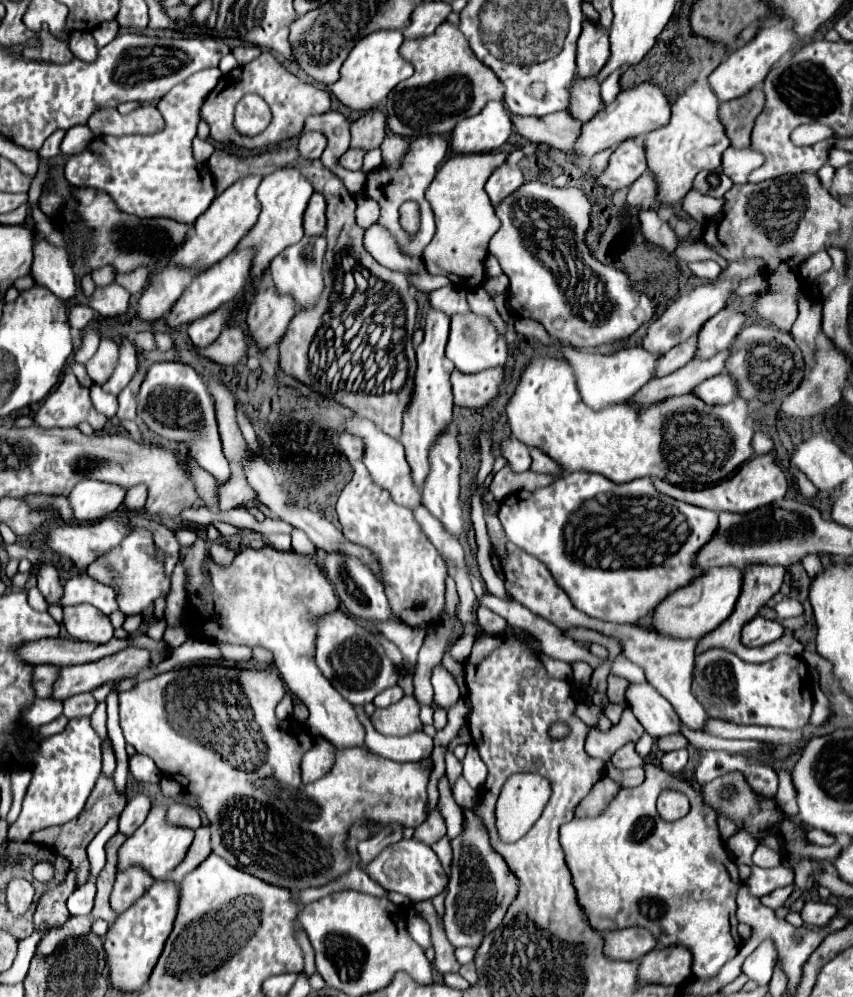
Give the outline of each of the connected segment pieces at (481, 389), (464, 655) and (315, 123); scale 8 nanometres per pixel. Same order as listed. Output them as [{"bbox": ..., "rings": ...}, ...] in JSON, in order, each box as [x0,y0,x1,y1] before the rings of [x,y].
[{"bbox":[452,368,504,408],"rings":[[[488,368],[476,374],[462,374],[458,370],[452,372],[452,390],[454,404],[464,408],[484,408],[496,396],[504,382],[504,368]]]},{"bbox":[450,625,477,662],"rings":[[[475,625],[464,626],[464,633],[462,637],[450,649],[450,655],[453,659],[459,662],[467,660],[471,653],[476,630],[477,628]]]},{"bbox":[306,112,352,170],"rings":[[[326,112],[326,114],[318,114],[318,116],[310,116],[306,120],[306,130],[324,132],[324,136],[328,140],[326,150],[320,158],[328,170],[332,170],[336,166],[338,156],[342,156],[348,150],[350,124],[352,122],[346,116],[342,116],[340,112]]]}]

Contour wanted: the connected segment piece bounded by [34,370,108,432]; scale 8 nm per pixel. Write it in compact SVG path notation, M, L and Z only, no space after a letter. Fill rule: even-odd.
M68 370L60 386L44 400L34 422L42 428L70 428L88 422L96 432L100 432L108 418L94 408L90 390L80 386L76 376Z

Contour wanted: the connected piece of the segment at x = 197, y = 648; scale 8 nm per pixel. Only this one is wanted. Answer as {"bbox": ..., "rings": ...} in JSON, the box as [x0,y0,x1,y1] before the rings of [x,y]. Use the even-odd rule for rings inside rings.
{"bbox":[150,636,222,676],"rings":[[[190,636],[182,646],[178,646],[168,660],[150,668],[153,675],[157,676],[172,669],[185,667],[187,665],[203,662],[215,662],[222,659],[222,654],[214,644],[198,640]]]}

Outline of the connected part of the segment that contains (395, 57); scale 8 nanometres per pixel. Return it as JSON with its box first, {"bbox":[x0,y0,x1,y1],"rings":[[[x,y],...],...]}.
{"bbox":[328,30,414,110],"rings":[[[380,30],[372,32],[370,36],[362,38],[346,58],[340,70],[340,80],[330,84],[328,90],[350,110],[372,110],[380,106],[380,102],[388,96],[388,92],[402,80],[410,78],[414,68],[408,64],[398,48],[402,44],[402,32],[400,30]]]}

